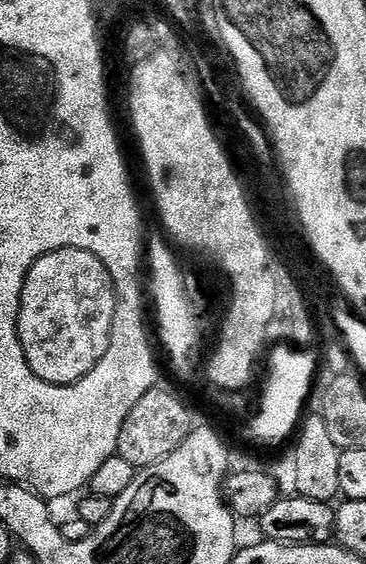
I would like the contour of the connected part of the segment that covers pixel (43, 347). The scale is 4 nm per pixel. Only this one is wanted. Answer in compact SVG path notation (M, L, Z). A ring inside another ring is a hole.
M59 249L37 260L23 285L18 314L19 339L34 374L58 386L83 379L108 351L116 304L103 266L89 254Z

